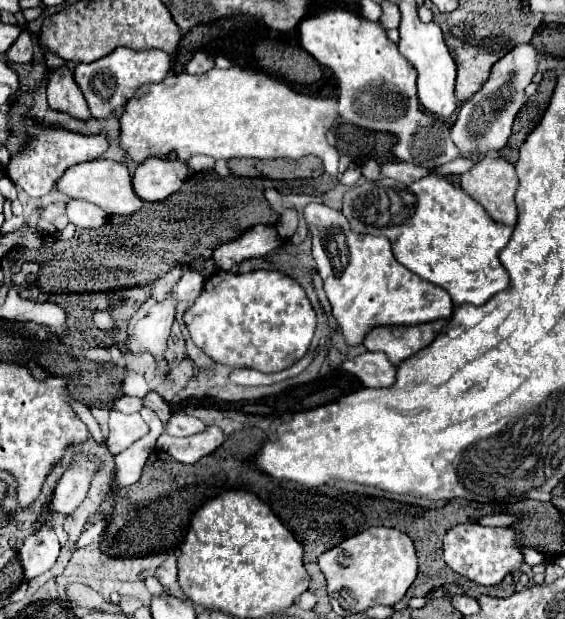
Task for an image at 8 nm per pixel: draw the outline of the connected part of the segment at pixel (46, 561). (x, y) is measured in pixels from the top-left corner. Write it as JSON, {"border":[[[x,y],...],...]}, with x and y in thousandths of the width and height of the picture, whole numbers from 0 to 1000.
{"border":[[[83,850],[48,866],[34,889],[34,901],[44,918],[44,934],[58,937],[69,927],[83,924],[97,911],[104,889],[108,889],[108,879],[101,872],[101,863]]]}

